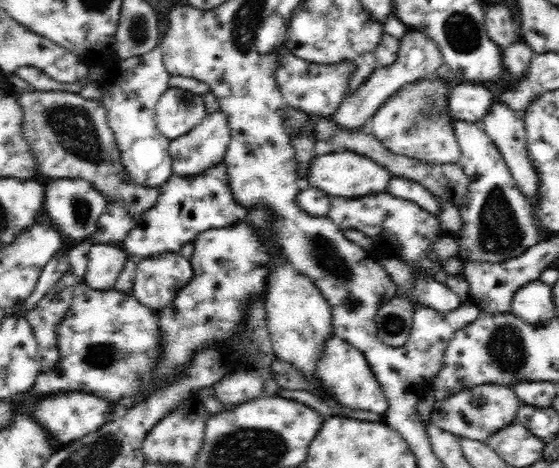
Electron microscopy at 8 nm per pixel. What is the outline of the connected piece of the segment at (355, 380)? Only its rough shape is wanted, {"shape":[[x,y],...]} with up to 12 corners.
{"shape":[[323,342],[314,378],[351,410],[385,414],[387,398],[361,352]]}

